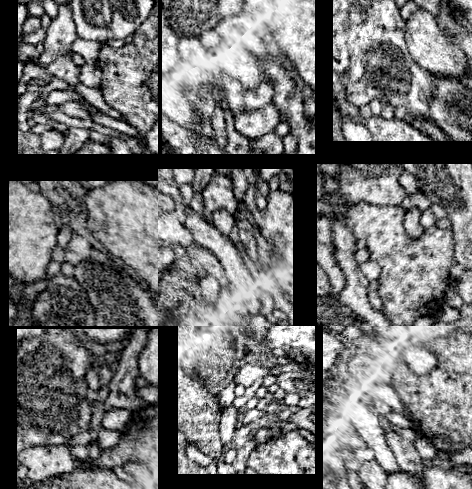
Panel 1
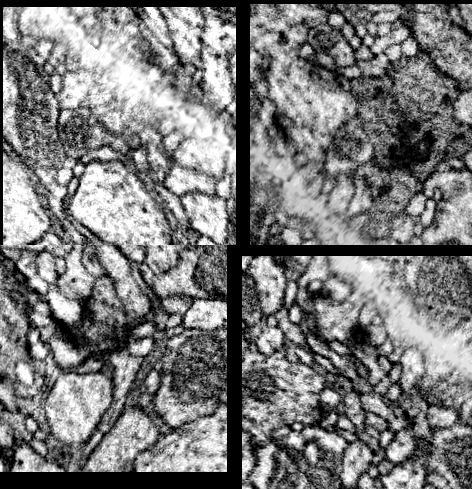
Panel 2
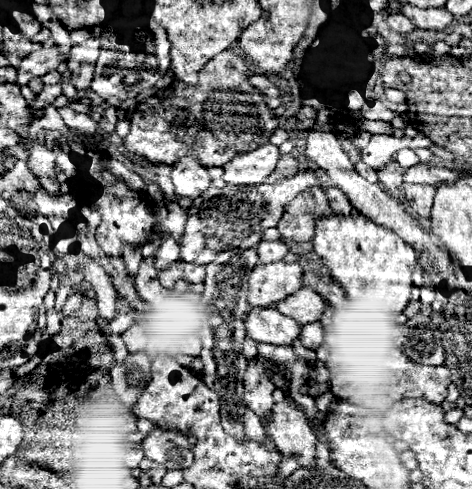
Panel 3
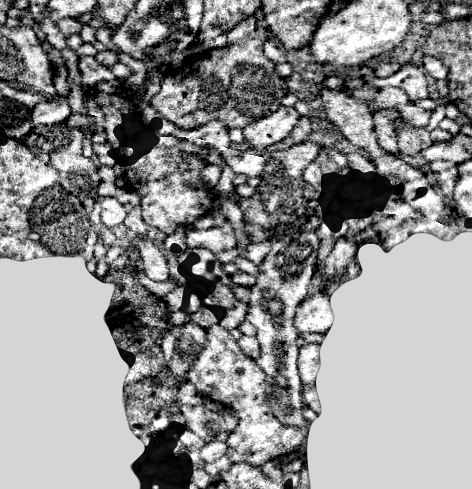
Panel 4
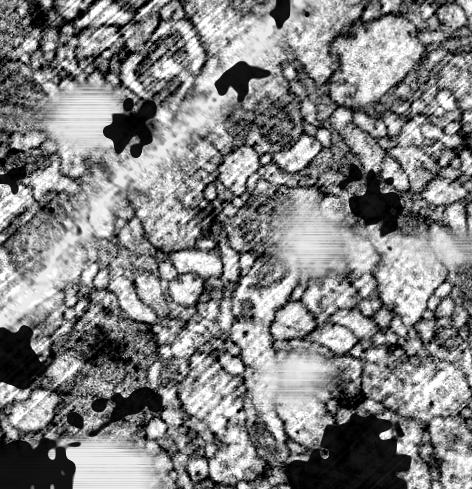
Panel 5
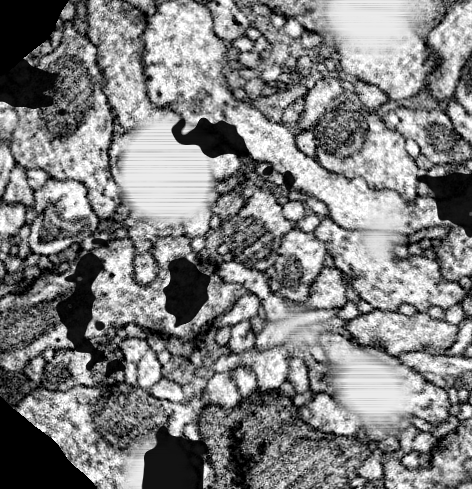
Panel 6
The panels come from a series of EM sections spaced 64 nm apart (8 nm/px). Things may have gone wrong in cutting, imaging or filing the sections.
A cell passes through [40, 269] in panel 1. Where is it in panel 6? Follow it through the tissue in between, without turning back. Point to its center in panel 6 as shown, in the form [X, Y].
[350, 140]

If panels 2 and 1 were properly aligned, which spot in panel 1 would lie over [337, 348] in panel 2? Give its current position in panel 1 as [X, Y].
[90, 129]

